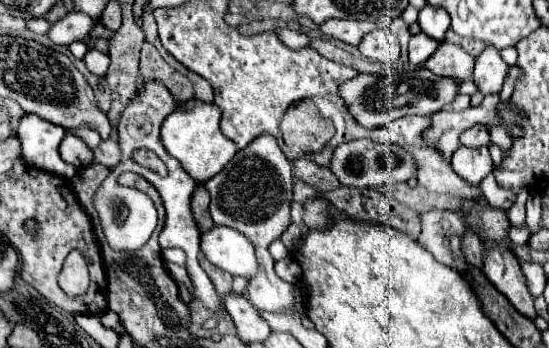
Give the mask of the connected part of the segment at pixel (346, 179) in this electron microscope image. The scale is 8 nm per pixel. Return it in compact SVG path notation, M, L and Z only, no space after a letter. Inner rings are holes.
M360 139L360 141L350 141L350 143L340 145L334 151L330 169L332 169L332 173L338 177L338 181L342 185L350 185L350 187L382 187L382 185L392 185L392 183L404 183L410 177L414 177L414 159L400 147Z

